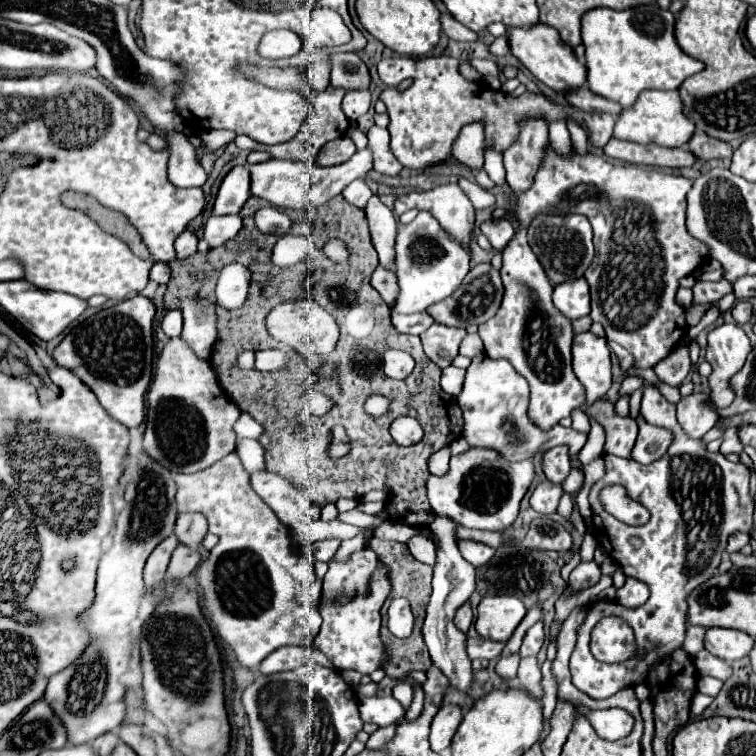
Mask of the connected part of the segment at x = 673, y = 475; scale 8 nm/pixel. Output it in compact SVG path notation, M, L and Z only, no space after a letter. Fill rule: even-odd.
M643 390L641 400L641 416L645 422L665 428L673 434L673 442L667 452L653 464L642 466L633 459L623 459L612 454L605 454L605 476L591 488L589 502L593 510L593 522L597 528L597 542L603 550L627 570L627 576L643 580L649 584L651 596L643 608L631 610L617 603L613 612L591 612L587 614L583 626L577 634L577 646L571 656L571 676L573 684L591 698L609 698L619 692L623 686L639 684L647 680L647 672L655 668L663 656L669 656L679 648L685 640L687 630L687 594L697 588L701 582L713 576L715 568L721 562L721 554L727 546L727 538L741 530L749 532L753 524L753 500L749 496L749 478L751 470L745 464L729 462L723 454L711 454L701 444L701 440L691 440L685 436L675 418L675 406L667 402L659 390ZM618 483L625 487L627 496L641 506L645 506L651 514L649 522L643 526L629 526L603 508L599 500L600 490L607 484ZM697 504L697 516L693 518L693 510ZM699 532L709 536L711 544L715 544L713 552L707 556L705 566L689 566L689 548L691 540L699 538ZM693 568L693 572L691 572ZM603 616L623 616L629 628L635 634L635 642L639 652L625 664L603 664L595 660L589 650L589 634L595 624ZM649 642L653 646L649 646Z

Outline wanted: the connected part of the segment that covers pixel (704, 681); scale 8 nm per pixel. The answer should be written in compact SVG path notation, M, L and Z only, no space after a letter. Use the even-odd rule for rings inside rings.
M703 676L703 678L697 680L697 690L703 692L703 694L709 694L709 696L717 696L721 686L723 686L723 682L721 680L715 680L711 676Z

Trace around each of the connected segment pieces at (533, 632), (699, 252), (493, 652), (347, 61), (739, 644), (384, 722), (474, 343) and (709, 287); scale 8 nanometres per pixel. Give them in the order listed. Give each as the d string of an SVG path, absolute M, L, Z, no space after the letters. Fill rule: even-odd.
M539 620L539 622L535 622L535 624L527 630L527 634L525 634L525 638L523 638L523 644L521 644L521 650L519 650L521 658L525 658L525 656L537 656L537 652L539 652L541 646L543 646L543 640L545 640L543 622Z
M551 148L539 168L539 172L535 174L535 182L533 186L521 194L517 198L517 206L515 206L515 218L519 222L519 226L529 226L529 222L537 216L537 214L567 214L567 212L577 212L577 214L583 214L589 218L591 226L593 226L593 244L595 244L595 260L593 264L586 270L584 277L589 282L589 288L591 288L591 320L593 322L599 322L603 328L605 328L605 338L607 344L620 363L620 367L625 375L627 375L627 367L631 367L631 362L627 363L627 355L632 359L633 368L653 368L659 360L663 360L671 350L673 346L677 346L685 334L687 334L687 322L685 322L685 308L677 302L677 290L679 290L679 280L683 276L689 276L691 272L695 272L697 268L703 268L709 260L709 248L707 244L703 244L701 240L695 240L689 232L687 232L687 226L685 226L685 208L687 208L687 192L691 190L693 182L689 178L683 178L683 176L669 176L669 174L661 174L661 172L655 172L655 170L649 170L649 168L643 168L643 166L615 166L615 164L609 164L605 162L603 158L599 156L593 156L593 154L587 154L587 156L579 156L575 154L573 158L561 158L557 156ZM599 278L607 278L607 292L619 292L619 328L613 325L613 304L611 304L611 296L607 296L607 292L599 292Z
M467 636L465 646L467 646L469 660L475 660L475 658L497 658L505 644L503 642L493 642L493 640L483 640L479 636L477 638Z
M355 52L331 56L331 86L345 90L359 90L371 86L371 76L363 60Z
M709 628L705 634L705 650L727 662L745 658L751 652L751 648L753 648L753 638L741 630Z
M363 698L359 702L361 718L367 722L375 722L379 726L391 726L405 718L405 708L393 698Z
M467 334L461 342L461 348L459 348L459 354L461 356L467 356L467 358L475 358L479 354L483 354L483 342L477 334Z
M697 280L693 286L693 304L713 304L719 302L729 292L733 292L733 286L727 280L719 282Z

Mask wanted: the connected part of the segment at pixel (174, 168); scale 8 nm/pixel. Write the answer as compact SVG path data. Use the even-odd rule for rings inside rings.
M167 134L167 148L169 148L169 182L177 188L203 186L207 174L197 162L195 150L189 144L187 136Z

